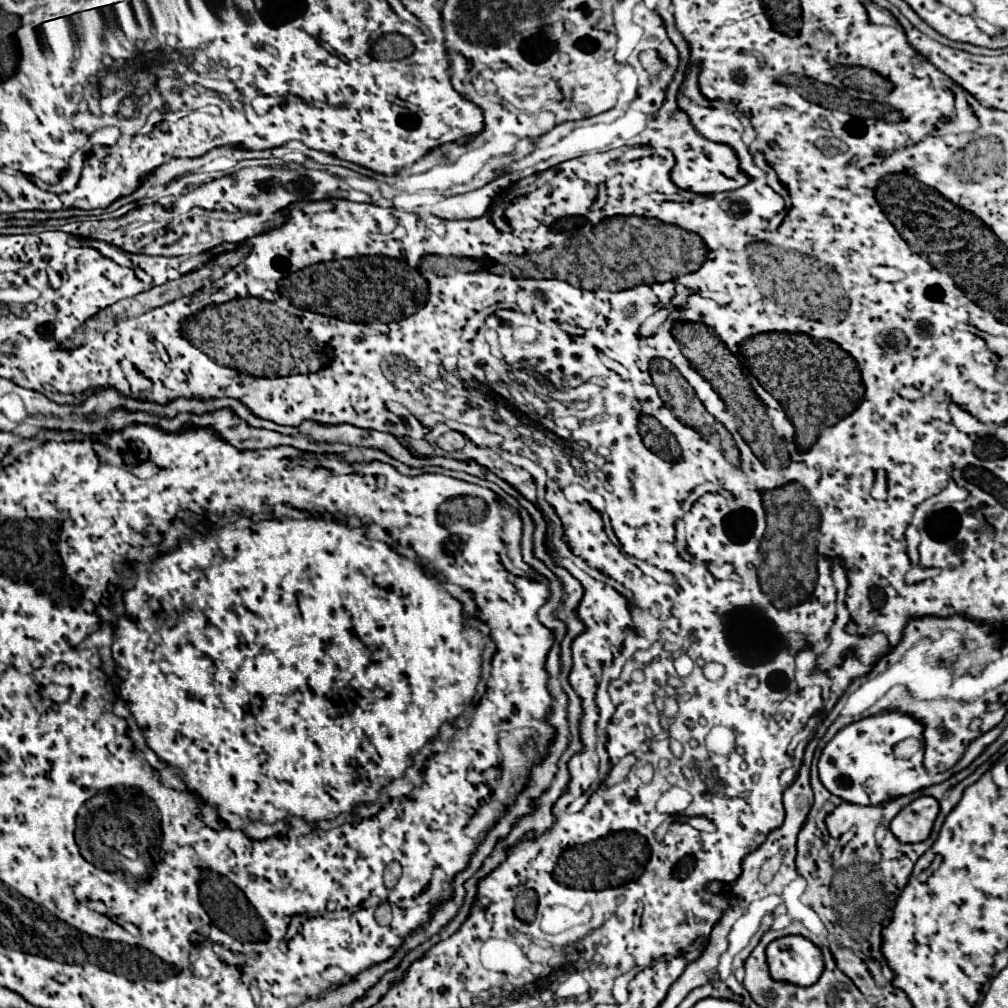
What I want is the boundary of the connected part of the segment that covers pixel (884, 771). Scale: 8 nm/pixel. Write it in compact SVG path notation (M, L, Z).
M899 711L881 713L847 725L825 745L819 757L821 783L829 793L837 795L847 803L881 805L895 797L909 795L935 783L941 783L953 775L953 771L937 775L925 771L923 751L917 751L911 759L895 759L893 747L907 737L923 737L923 725Z

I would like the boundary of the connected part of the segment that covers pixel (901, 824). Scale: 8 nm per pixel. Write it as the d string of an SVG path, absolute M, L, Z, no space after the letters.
M919 797L895 815L889 829L903 843L919 843L929 837L937 813L939 813L937 799Z

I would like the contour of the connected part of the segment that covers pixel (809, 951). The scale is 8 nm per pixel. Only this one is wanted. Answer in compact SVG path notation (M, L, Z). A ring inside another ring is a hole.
M799 935L775 939L765 949L771 979L799 987L813 985L823 973L821 951Z

